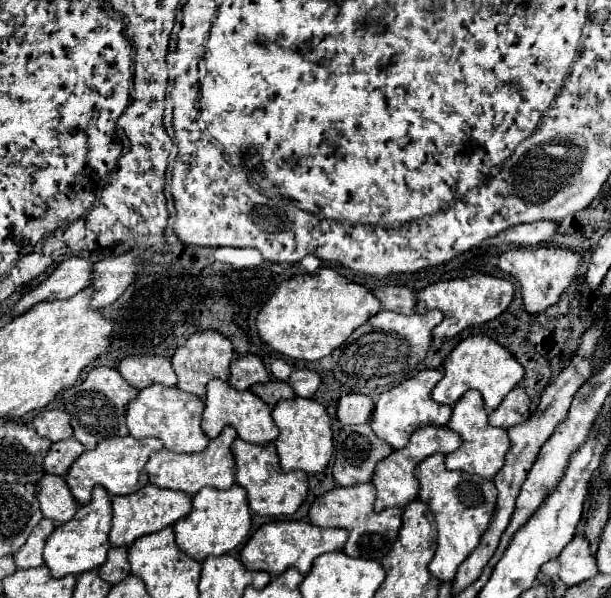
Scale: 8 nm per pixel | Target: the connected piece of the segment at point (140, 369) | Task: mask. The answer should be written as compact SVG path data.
M133 355L119 363L121 377L135 389L145 389L153 383L173 387L177 385L177 375L171 367L171 359L155 355Z

